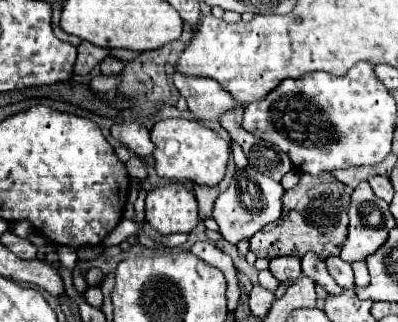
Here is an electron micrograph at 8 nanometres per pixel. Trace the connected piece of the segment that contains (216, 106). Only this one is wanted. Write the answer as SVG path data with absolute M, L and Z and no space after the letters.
M174 74L174 86L186 98L190 112L198 120L220 124L220 116L230 112L230 108L236 108L232 96L214 80Z

